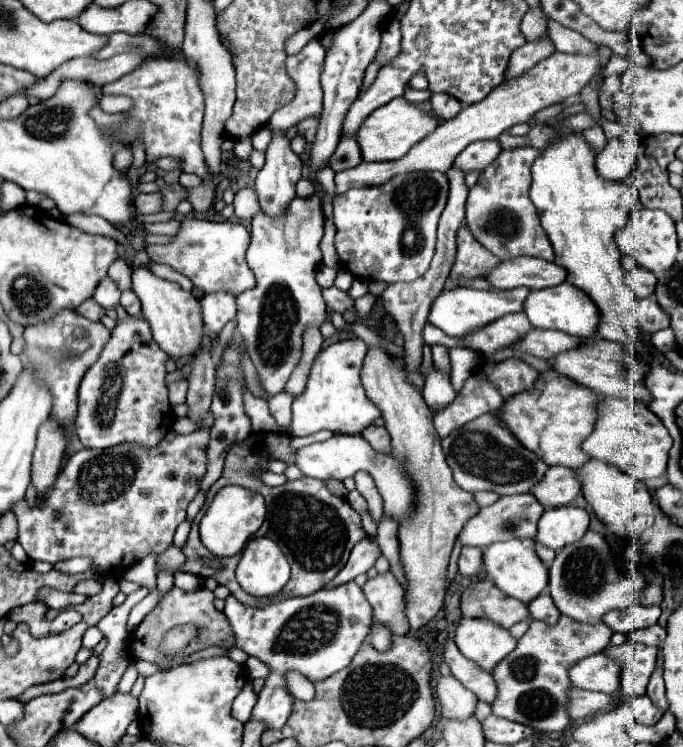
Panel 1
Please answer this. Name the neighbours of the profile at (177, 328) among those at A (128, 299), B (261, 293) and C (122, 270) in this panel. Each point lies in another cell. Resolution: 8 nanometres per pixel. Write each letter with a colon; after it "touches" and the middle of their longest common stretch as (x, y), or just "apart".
A: touches (138, 299)
B: apart
C: touches (131, 278)

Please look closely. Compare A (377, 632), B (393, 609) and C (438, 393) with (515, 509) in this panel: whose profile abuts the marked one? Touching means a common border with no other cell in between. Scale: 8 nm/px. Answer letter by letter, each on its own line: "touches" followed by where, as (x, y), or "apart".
A: apart
B: apart
C: apart

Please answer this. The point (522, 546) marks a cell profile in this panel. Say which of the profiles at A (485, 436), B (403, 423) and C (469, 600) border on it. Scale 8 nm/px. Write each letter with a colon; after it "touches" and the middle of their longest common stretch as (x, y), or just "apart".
A: apart
B: apart
C: touches (503, 591)

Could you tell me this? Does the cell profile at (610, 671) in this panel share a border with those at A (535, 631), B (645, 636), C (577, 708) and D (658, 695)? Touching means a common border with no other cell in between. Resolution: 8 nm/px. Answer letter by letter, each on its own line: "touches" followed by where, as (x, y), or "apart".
A: touches (579, 661)
B: apart
C: touches (587, 689)
D: apart

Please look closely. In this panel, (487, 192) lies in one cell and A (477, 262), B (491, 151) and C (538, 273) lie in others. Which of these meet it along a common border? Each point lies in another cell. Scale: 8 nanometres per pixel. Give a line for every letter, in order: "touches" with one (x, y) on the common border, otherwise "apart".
A: touches (481, 243)
B: touches (491, 163)
C: touches (528, 255)

